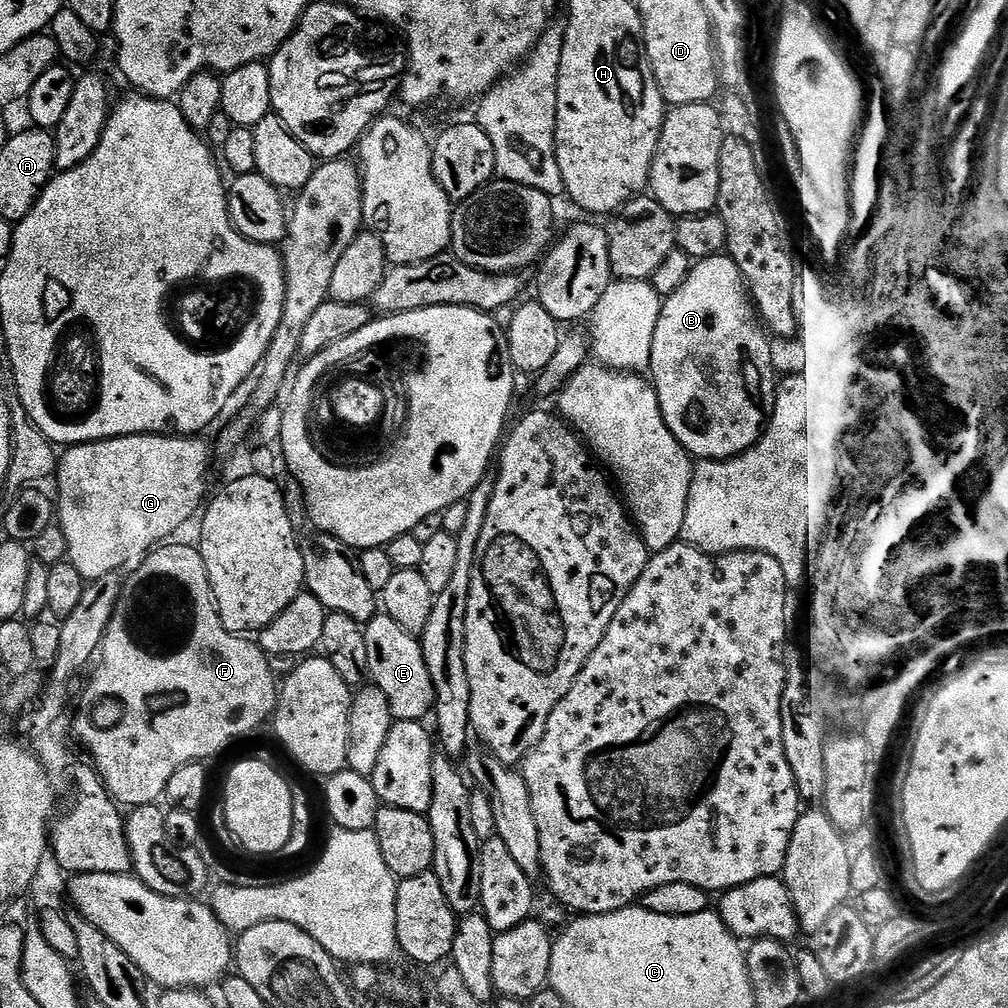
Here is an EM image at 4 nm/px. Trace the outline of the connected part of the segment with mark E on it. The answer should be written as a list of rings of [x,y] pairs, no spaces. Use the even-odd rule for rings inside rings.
[[[378,614],[373,620],[363,625],[366,638],[366,662],[368,663],[368,675],[371,683],[386,694],[386,702],[390,702],[390,710],[396,720],[425,719],[424,715],[431,713],[436,707],[436,695],[434,694],[434,682],[430,682],[430,670],[426,670],[426,658],[424,657],[424,645],[415,636],[411,636],[394,618]]]

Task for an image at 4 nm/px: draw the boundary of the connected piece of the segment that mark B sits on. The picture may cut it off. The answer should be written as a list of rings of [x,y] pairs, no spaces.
[[[727,254],[711,256],[705,260],[695,261],[688,277],[674,294],[670,294],[661,303],[658,326],[654,330],[654,346],[652,347],[652,362],[650,365],[650,383],[658,394],[658,402],[662,410],[662,418],[666,418],[666,426],[678,438],[678,442],[693,457],[700,460],[731,460],[748,448],[752,448],[760,440],[769,420],[770,410],[775,406],[775,392],[778,383],[777,373],[772,366],[770,358],[770,336],[762,323],[747,284],[744,283],[744,275],[738,270],[738,266],[732,257]]]

